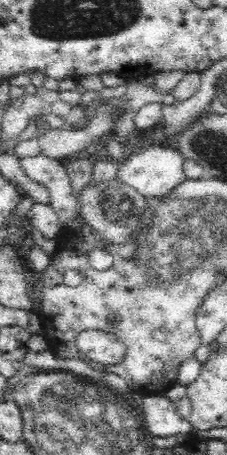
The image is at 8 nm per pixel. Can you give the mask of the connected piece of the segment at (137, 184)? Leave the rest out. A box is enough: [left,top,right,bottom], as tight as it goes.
[116,145,185,197]

